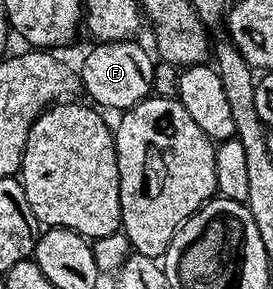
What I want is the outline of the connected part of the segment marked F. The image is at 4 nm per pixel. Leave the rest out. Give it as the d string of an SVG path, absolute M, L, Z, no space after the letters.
M135 39L115 40L109 44L97 43L92 46L96 48L90 49L85 54L84 61L81 62L80 68L78 67L78 80L82 88L88 91L89 98L87 97L87 99L93 105L99 106L101 109L120 108L119 110L127 110L148 99L152 92L152 65L154 60L153 57L148 57L148 52L142 45L136 43Z

